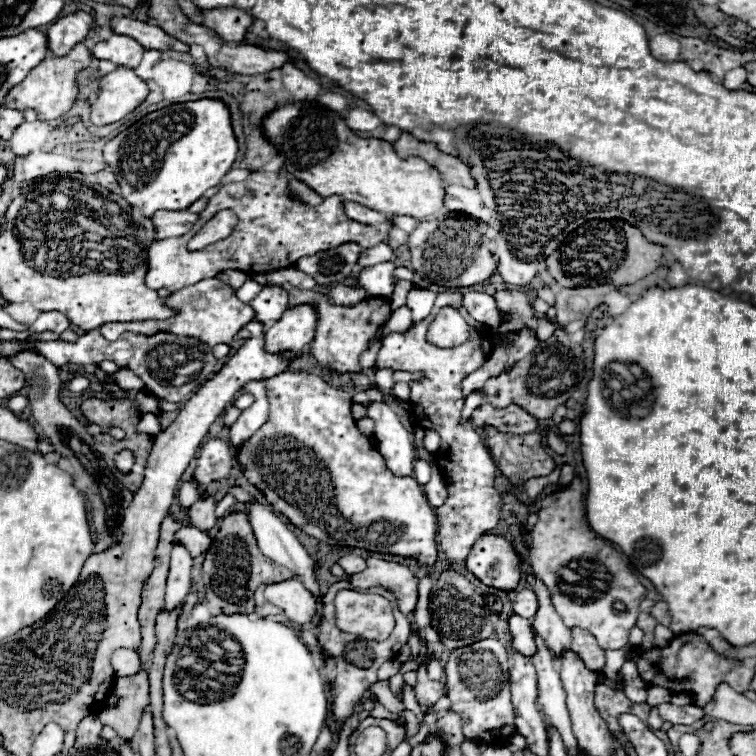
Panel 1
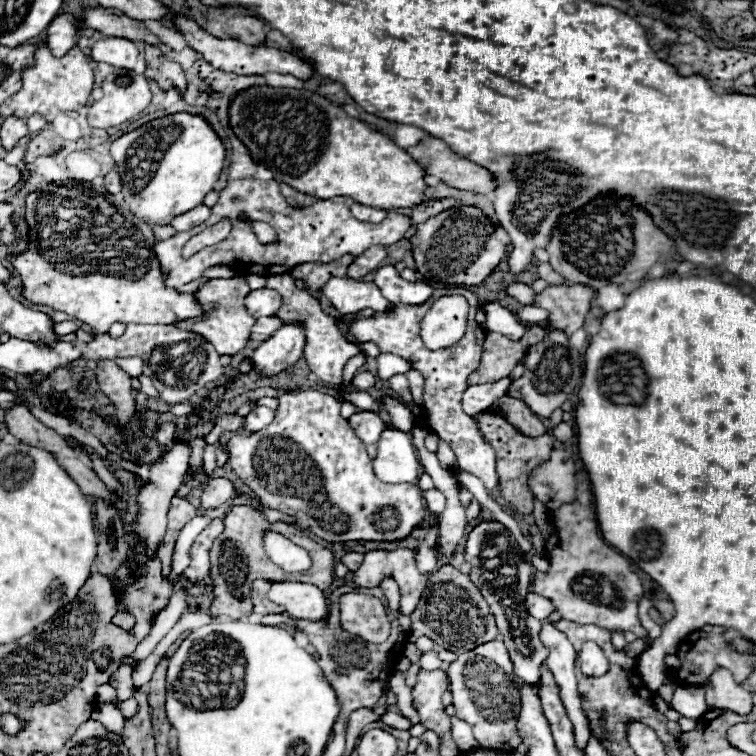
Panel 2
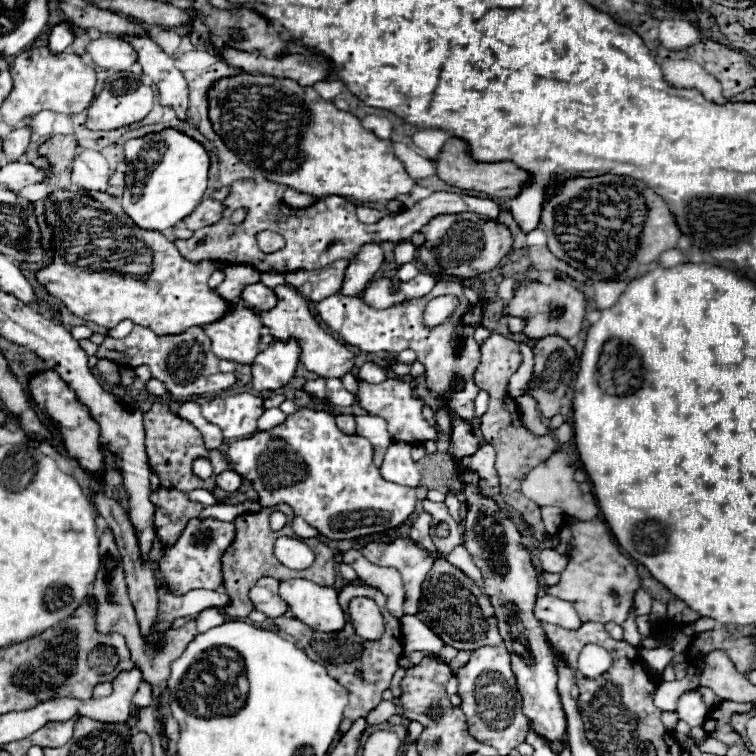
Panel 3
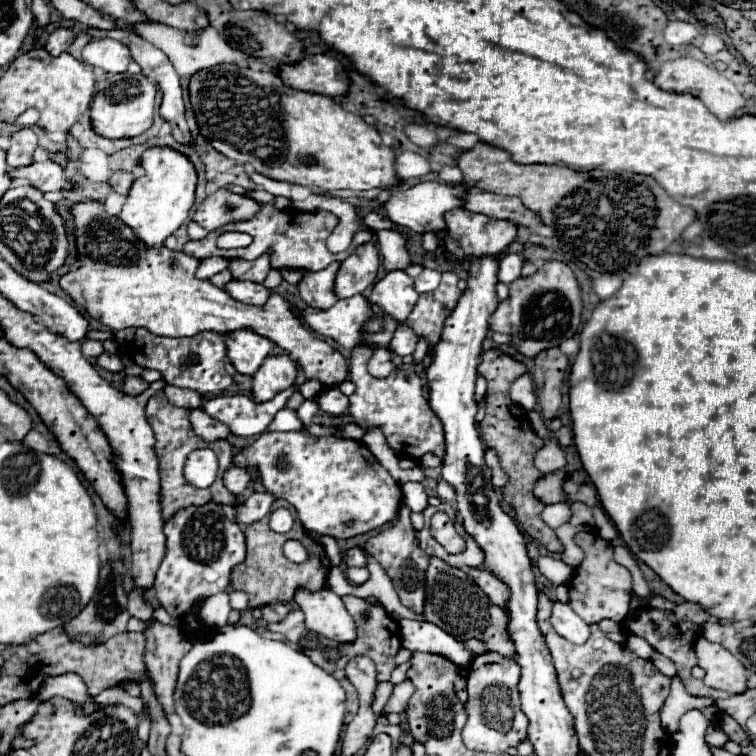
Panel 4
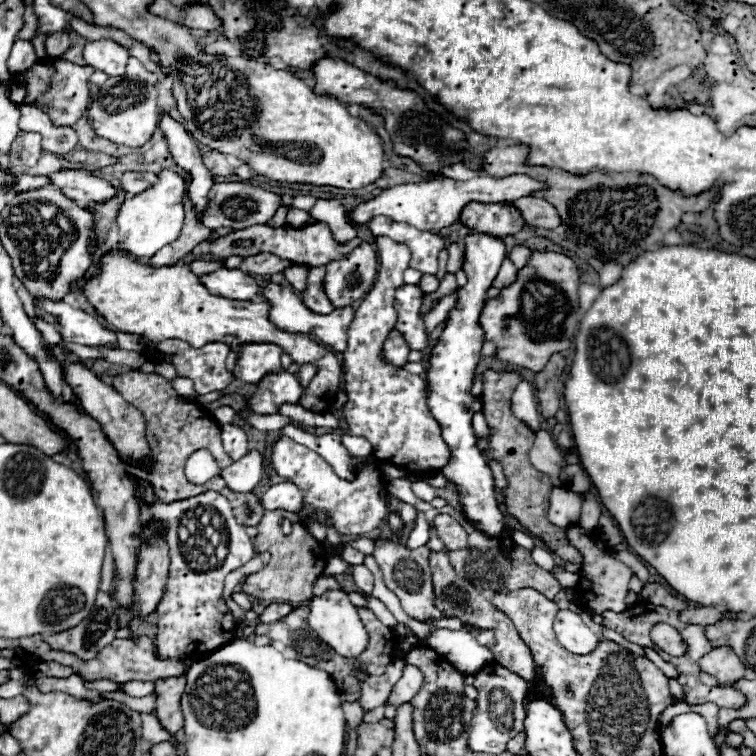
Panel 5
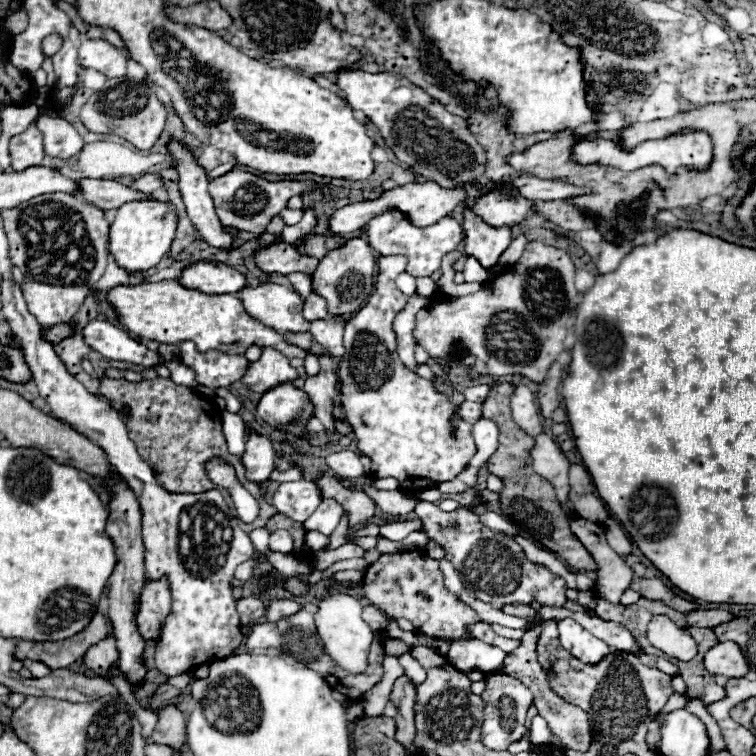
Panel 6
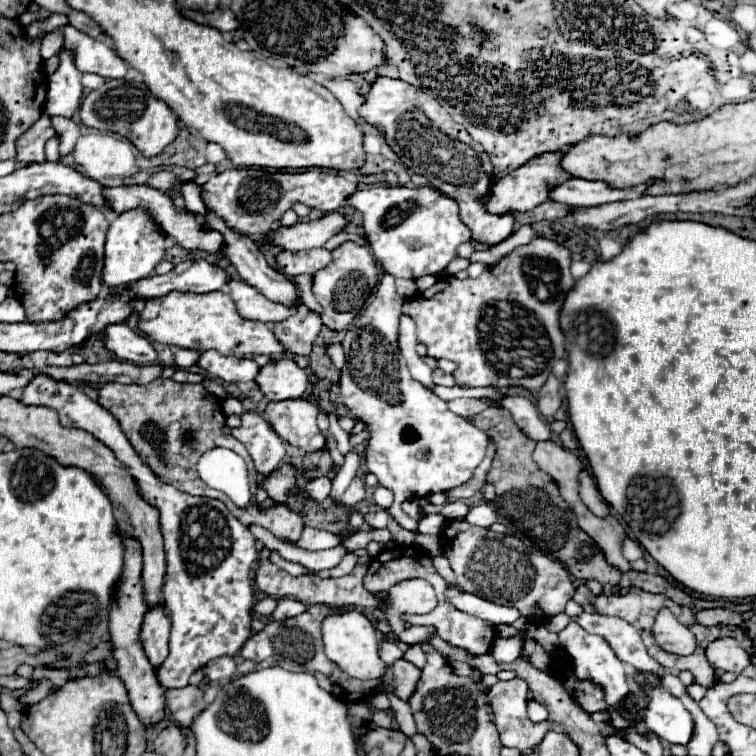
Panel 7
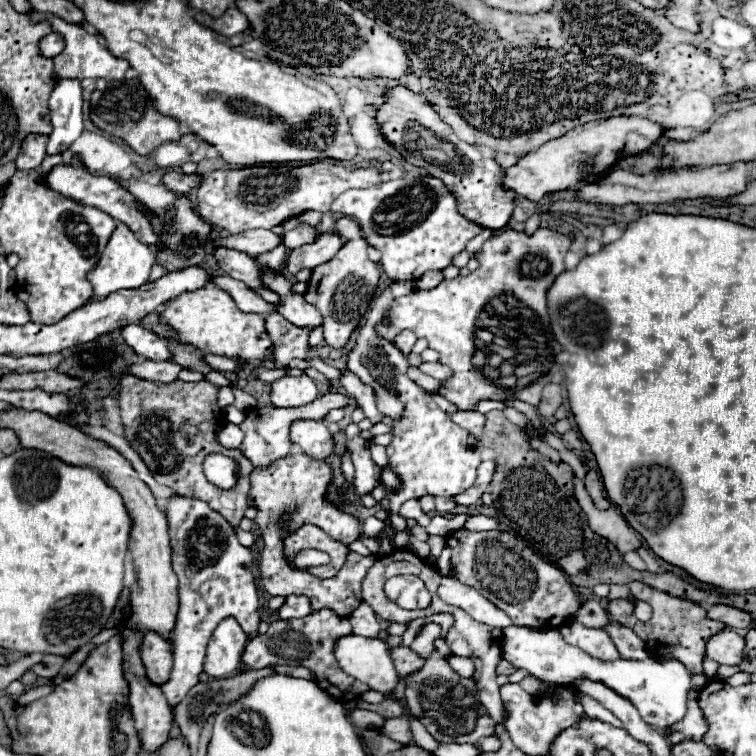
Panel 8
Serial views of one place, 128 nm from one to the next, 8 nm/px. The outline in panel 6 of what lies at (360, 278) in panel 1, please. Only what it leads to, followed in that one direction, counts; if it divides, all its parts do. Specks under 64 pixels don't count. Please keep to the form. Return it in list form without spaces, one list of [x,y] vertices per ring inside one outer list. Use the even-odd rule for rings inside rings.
[[[428,276],[418,278],[416,284],[418,284],[418,290],[416,290],[416,292],[418,292],[420,296],[430,296],[430,294],[436,292],[436,282],[434,282],[432,278],[428,278]]]

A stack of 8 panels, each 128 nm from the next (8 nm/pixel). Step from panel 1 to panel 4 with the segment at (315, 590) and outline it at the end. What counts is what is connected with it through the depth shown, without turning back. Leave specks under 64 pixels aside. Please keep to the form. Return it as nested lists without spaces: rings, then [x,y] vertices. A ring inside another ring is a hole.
[[[286,540],[282,550],[284,550],[284,556],[294,564],[302,564],[302,562],[308,560],[308,552],[298,540]]]

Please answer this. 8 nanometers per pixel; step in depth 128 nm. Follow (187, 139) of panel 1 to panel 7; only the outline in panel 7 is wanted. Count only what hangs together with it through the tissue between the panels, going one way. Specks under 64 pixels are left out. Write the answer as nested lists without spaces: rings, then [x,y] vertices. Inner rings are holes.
[[[144,208],[122,212],[110,222],[110,230],[106,234],[102,282],[106,286],[118,286],[128,284],[132,280],[148,278],[150,272],[156,268],[156,264],[162,262],[164,254],[166,254],[166,234],[158,226],[158,222],[150,216],[150,212]]]

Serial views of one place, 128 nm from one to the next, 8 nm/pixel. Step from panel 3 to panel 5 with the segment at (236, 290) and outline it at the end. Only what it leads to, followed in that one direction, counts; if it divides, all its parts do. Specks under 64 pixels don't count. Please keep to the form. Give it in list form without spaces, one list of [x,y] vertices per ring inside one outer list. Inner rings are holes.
[[[256,254],[256,258],[244,258],[240,262],[240,270],[246,274],[256,274],[256,276],[266,276],[266,274],[278,274],[290,268],[290,262],[280,262],[274,254]]]

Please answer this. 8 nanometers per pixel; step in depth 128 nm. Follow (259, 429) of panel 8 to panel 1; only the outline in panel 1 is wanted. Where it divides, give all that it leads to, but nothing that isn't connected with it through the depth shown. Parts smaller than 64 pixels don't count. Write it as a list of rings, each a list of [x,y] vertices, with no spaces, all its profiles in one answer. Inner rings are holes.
[[[206,498],[206,500],[198,500],[194,502],[188,510],[186,510],[186,516],[190,518],[190,526],[202,530],[202,532],[208,532],[216,526],[216,516],[214,516],[214,502],[212,498]]]

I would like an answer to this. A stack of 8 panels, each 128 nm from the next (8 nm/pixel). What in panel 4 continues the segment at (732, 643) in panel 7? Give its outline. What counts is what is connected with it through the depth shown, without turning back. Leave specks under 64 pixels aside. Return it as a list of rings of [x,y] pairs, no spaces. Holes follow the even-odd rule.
[[[698,638],[694,644],[698,666],[704,668],[704,684],[728,694],[746,692],[748,672],[746,668],[720,644],[712,644],[706,638]]]

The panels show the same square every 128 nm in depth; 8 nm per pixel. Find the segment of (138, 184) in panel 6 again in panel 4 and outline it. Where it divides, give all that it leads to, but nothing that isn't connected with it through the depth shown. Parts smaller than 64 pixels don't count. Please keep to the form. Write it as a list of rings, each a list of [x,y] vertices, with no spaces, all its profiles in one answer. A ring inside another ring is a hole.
[[[120,170],[120,172],[116,172],[112,178],[110,178],[110,186],[112,186],[112,190],[114,192],[118,192],[118,194],[128,194],[128,190],[130,190],[130,186],[132,186],[132,182],[134,182],[134,174],[130,174],[130,172],[126,172],[126,170]]]

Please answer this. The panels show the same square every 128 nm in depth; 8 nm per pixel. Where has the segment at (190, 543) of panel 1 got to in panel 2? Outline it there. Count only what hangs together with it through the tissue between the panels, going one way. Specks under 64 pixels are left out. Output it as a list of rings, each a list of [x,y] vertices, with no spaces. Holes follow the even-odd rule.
[[[214,518],[194,540],[192,548],[190,548],[190,558],[192,564],[190,568],[184,572],[184,578],[188,582],[194,582],[198,578],[206,578],[208,570],[210,570],[210,548],[214,544],[214,540],[220,536],[220,532],[224,530],[224,522],[221,518]]]

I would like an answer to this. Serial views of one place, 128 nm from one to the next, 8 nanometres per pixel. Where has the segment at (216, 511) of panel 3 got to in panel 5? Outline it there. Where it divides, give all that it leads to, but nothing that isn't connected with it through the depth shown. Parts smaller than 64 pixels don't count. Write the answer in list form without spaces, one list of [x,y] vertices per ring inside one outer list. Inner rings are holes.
[[[280,482],[276,486],[270,486],[260,496],[260,504],[262,504],[264,510],[284,508],[284,510],[290,510],[290,512],[298,512],[300,506],[302,506],[302,494],[294,484]]]

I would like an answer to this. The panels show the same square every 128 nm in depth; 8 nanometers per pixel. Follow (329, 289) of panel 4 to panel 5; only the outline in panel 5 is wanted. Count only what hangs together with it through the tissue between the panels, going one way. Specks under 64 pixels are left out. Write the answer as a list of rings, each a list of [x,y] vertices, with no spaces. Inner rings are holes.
[[[320,266],[320,270],[308,270],[308,282],[306,282],[306,290],[302,292],[302,302],[312,312],[330,314],[334,306],[324,292],[324,274],[326,274],[326,266]]]

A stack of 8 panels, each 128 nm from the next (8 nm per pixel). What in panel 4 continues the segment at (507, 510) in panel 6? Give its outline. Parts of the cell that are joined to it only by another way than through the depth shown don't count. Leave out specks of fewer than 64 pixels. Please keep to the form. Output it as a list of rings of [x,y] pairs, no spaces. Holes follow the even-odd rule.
[[[490,348],[482,354],[482,360],[478,364],[478,372],[486,378],[488,382],[488,392],[486,392],[486,416],[480,422],[480,436],[486,442],[488,448],[494,448],[498,454],[498,462],[504,470],[504,474],[508,476],[508,484],[502,488],[502,494],[506,496],[506,502],[510,502],[516,510],[518,522],[522,524],[524,532],[528,532],[534,540],[538,540],[544,548],[548,548],[550,552],[562,552],[562,544],[556,538],[554,530],[542,522],[540,512],[544,508],[542,502],[538,502],[532,496],[532,486],[536,482],[536,478],[540,476],[540,470],[534,466],[534,456],[540,450],[540,446],[546,444],[544,438],[538,438],[536,432],[532,430],[528,416],[524,410],[520,410],[520,406],[516,402],[510,400],[510,384],[526,372],[526,366],[522,362],[516,362],[514,358],[510,358],[508,354],[504,354],[500,348]]]

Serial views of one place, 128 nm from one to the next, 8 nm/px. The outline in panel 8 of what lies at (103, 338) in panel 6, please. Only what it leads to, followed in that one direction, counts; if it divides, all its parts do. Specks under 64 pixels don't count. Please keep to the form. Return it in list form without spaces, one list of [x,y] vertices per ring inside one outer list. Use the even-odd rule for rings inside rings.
[[[128,324],[122,328],[122,338],[124,342],[138,354],[144,356],[146,360],[154,360],[154,362],[164,362],[170,358],[168,352],[168,342],[148,330],[144,330],[138,324]]]

